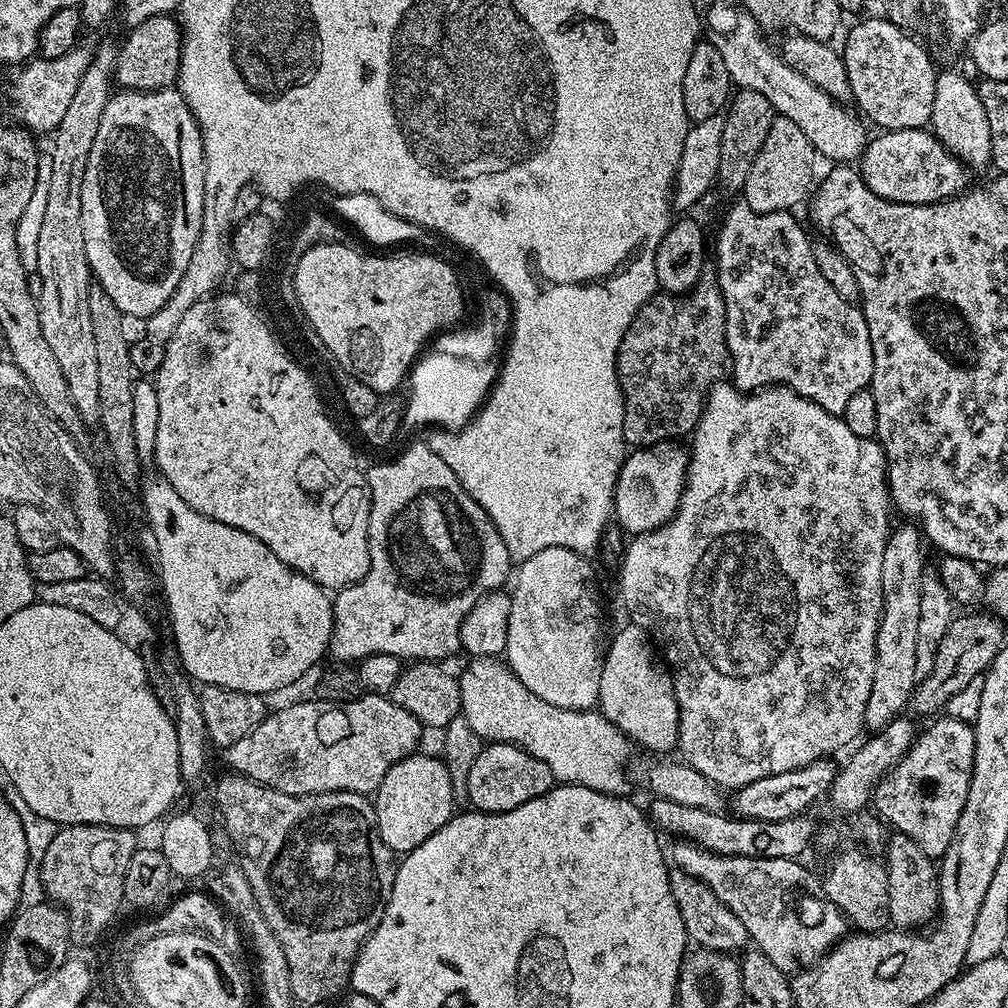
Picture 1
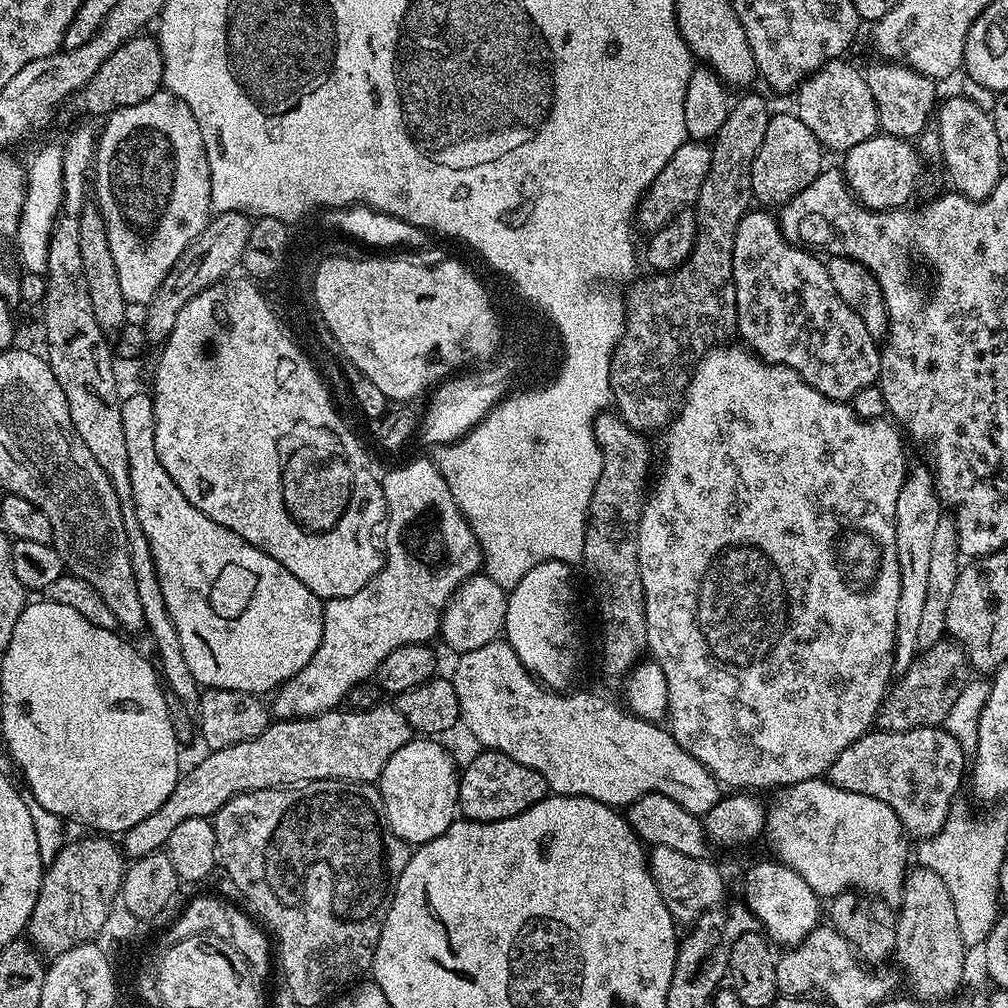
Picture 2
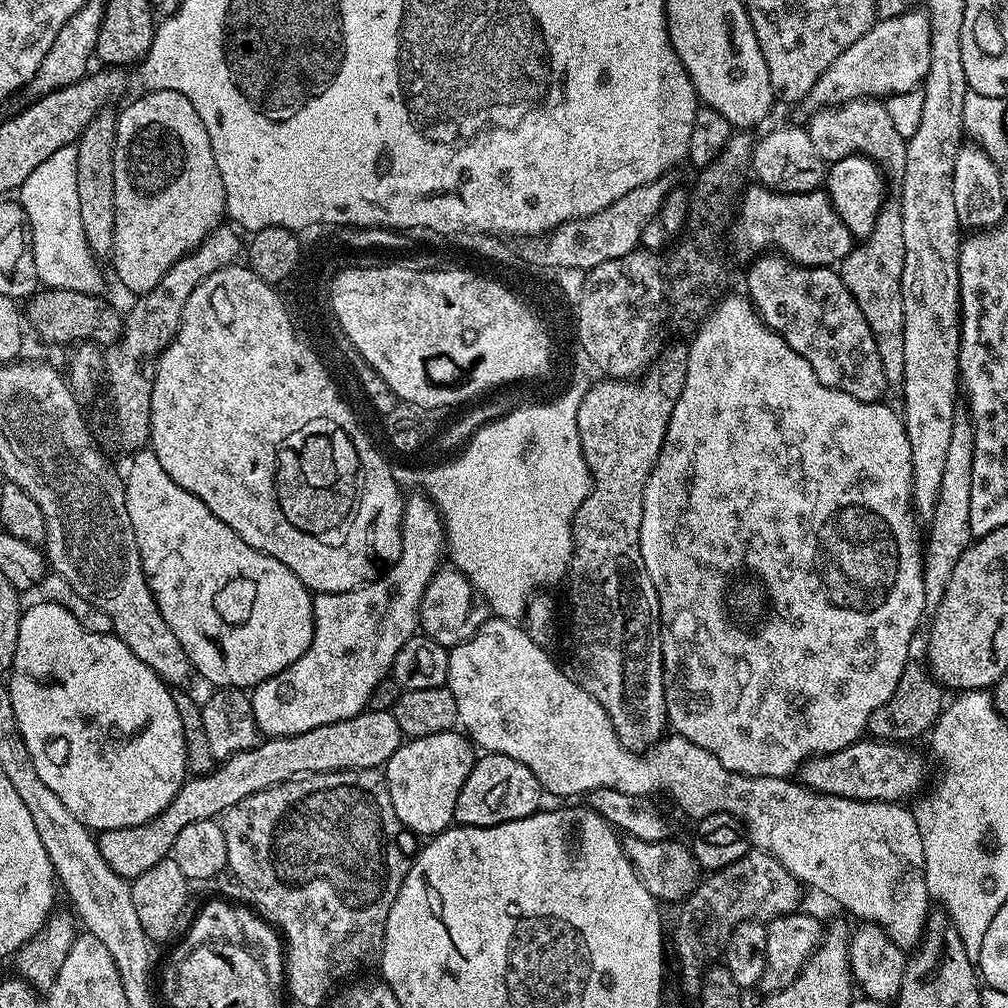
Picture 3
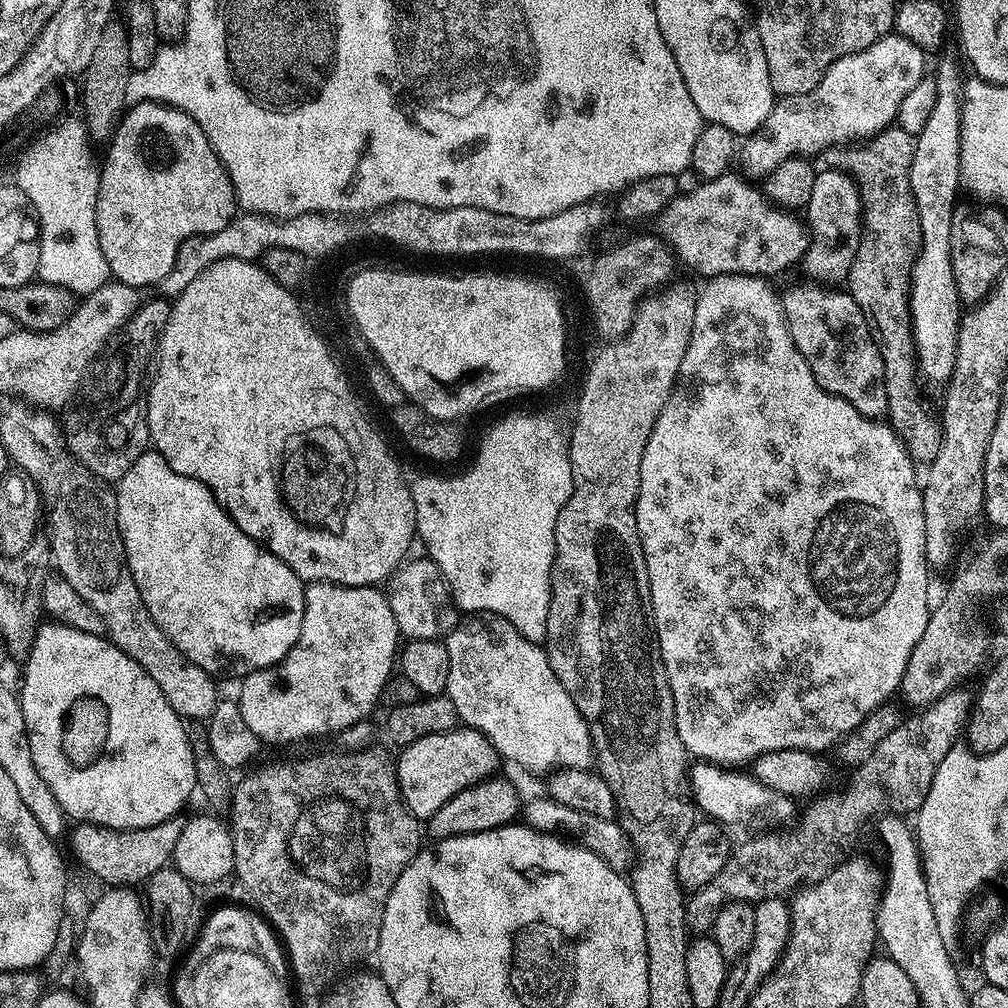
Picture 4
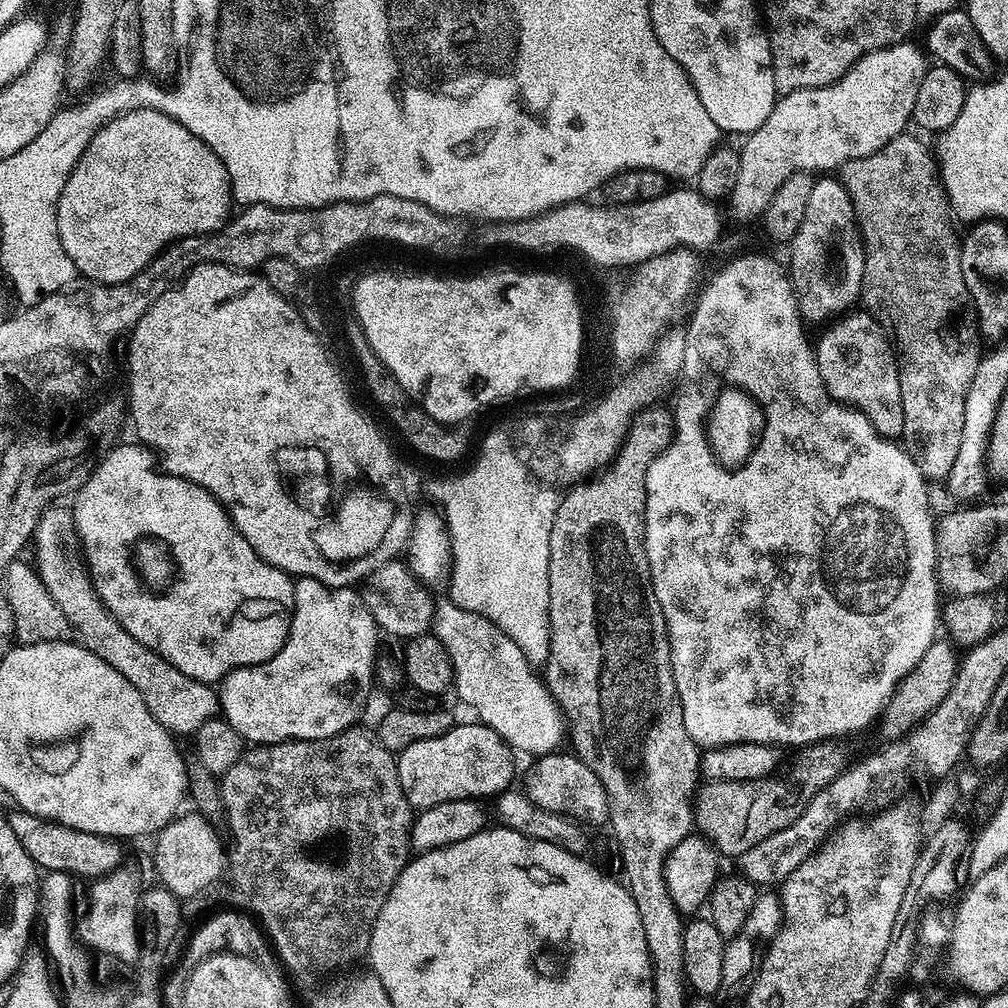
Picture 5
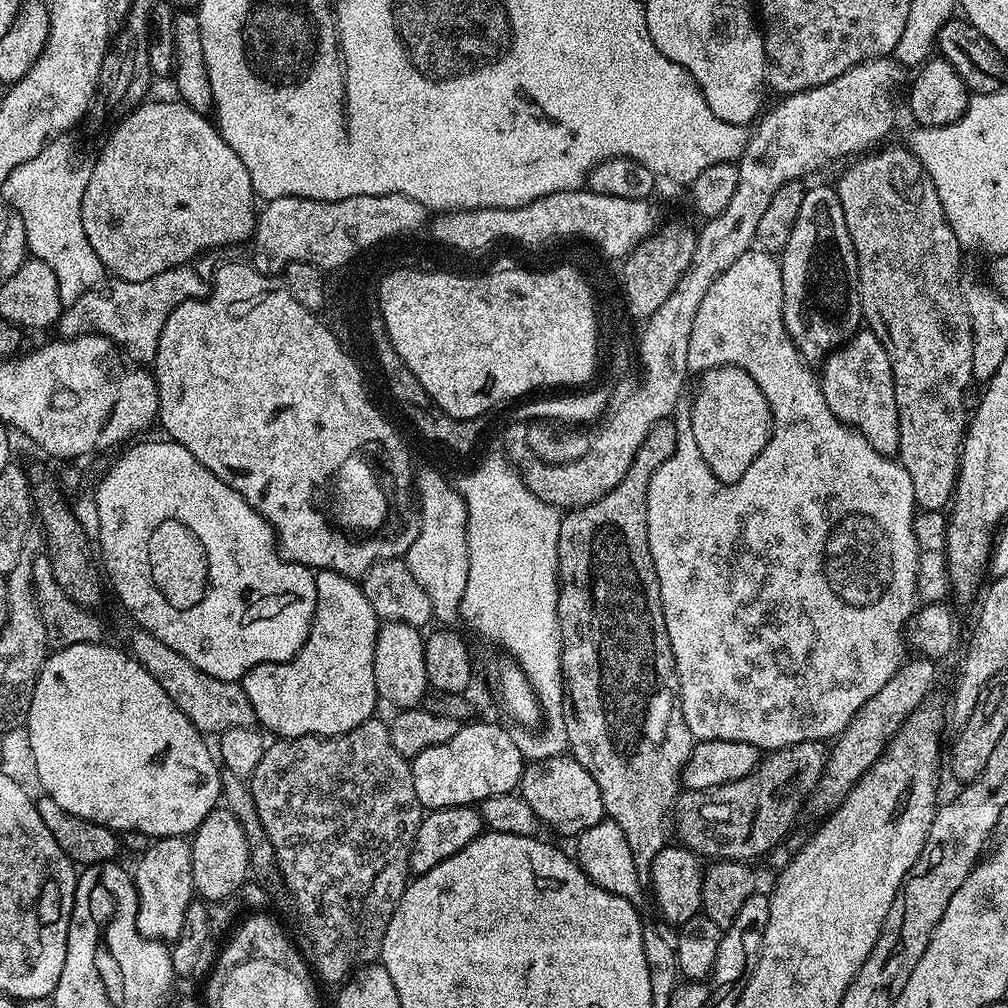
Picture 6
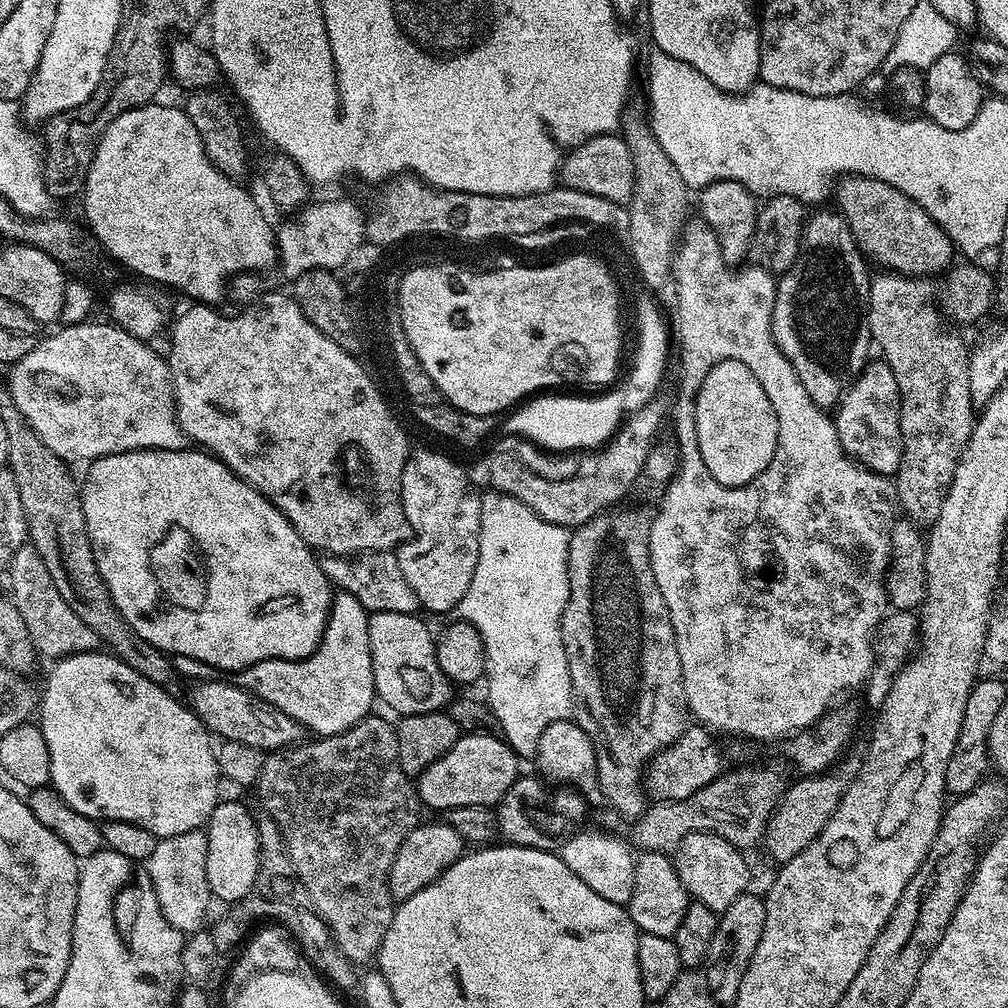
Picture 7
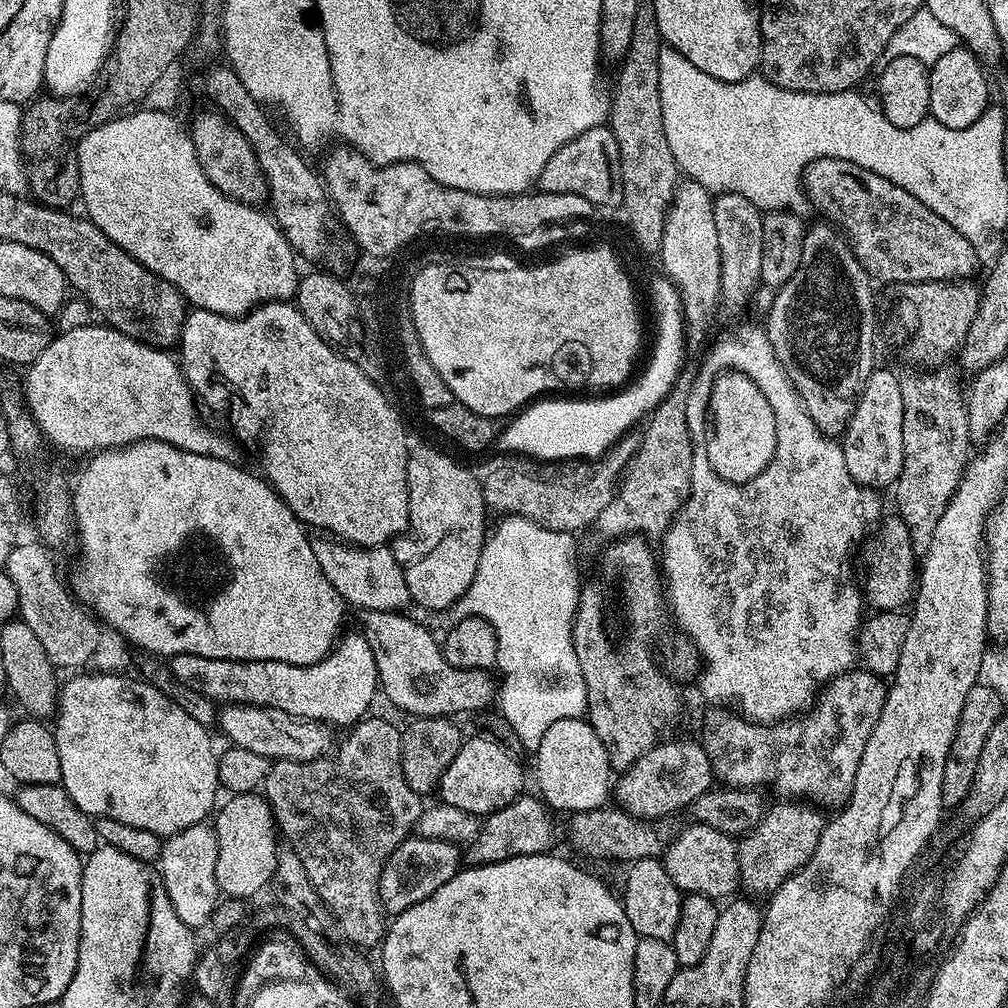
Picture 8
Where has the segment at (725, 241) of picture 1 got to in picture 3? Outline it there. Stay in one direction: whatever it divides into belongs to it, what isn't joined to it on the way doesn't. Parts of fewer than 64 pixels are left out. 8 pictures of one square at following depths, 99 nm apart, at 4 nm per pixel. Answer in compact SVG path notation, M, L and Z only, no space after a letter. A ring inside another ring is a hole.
M761 254L747 268L744 284L748 287L746 295L752 301L753 308L767 328L773 328L794 351L810 362L814 374L818 374L818 382L834 390L842 390L867 404L885 399L884 391L889 391L890 385L874 334L870 334L870 326L866 326L866 318L862 318L862 310L858 310L858 302L854 302L850 290L846 290L839 271L828 266L794 264L787 256L779 254Z

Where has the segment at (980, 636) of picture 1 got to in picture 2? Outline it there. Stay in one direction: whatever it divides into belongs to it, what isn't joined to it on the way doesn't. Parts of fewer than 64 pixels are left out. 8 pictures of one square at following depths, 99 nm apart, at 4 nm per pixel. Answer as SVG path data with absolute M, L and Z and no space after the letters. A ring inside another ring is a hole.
M950 638L940 640L934 646L918 652L909 668L899 673L887 697L880 703L874 721L875 727L882 732L905 732L943 725L958 694L962 694L969 682L969 664L966 651Z

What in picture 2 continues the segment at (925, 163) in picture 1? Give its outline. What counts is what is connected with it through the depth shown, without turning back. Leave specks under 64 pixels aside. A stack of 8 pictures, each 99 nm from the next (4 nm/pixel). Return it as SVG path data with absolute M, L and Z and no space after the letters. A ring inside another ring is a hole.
M877 134L866 138L866 142L858 142L858 146L843 153L842 160L842 171L848 188L859 203L874 212L904 208L907 200L916 192L922 156L909 141L900 136Z

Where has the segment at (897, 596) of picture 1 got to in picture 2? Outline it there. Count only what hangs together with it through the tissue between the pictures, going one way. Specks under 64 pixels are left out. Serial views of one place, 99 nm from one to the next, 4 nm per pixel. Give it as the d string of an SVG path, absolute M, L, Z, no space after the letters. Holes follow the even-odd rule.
M931 467L916 468L907 473L902 490L898 490L898 502L894 512L896 527L896 549L898 550L898 570L900 571L900 597L898 598L898 622L896 623L896 649L892 651L892 666L897 673L905 672L921 651L918 646L918 626L926 603L926 585L930 583L930 550L934 550L934 530L942 522L940 495L936 493L936 481L932 479Z

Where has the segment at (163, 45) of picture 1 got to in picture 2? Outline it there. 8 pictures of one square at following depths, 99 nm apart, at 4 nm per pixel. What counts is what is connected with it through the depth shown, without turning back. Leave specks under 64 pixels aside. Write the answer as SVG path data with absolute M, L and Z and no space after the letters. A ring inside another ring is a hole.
M137 34L130 37L124 45L106 58L106 62L75 97L74 101L82 111L104 118L119 108L138 106L138 102L146 102L146 98L161 91L164 83L164 59L160 42L155 35L146 35Z

